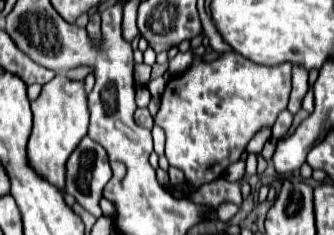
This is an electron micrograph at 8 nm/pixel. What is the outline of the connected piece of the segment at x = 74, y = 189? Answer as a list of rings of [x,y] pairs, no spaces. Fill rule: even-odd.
[[[83,137],[71,153],[71,157],[67,159],[65,177],[65,193],[73,195],[75,201],[96,218],[101,217],[101,189],[111,179],[107,151],[89,137]]]

